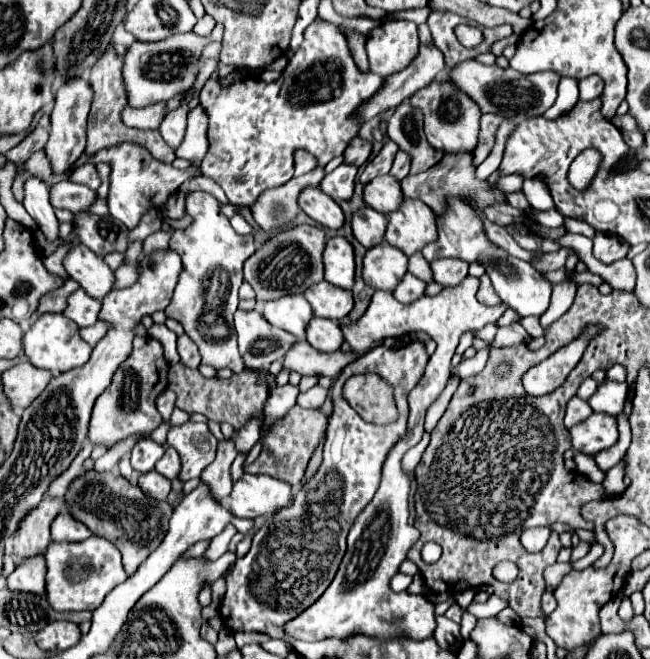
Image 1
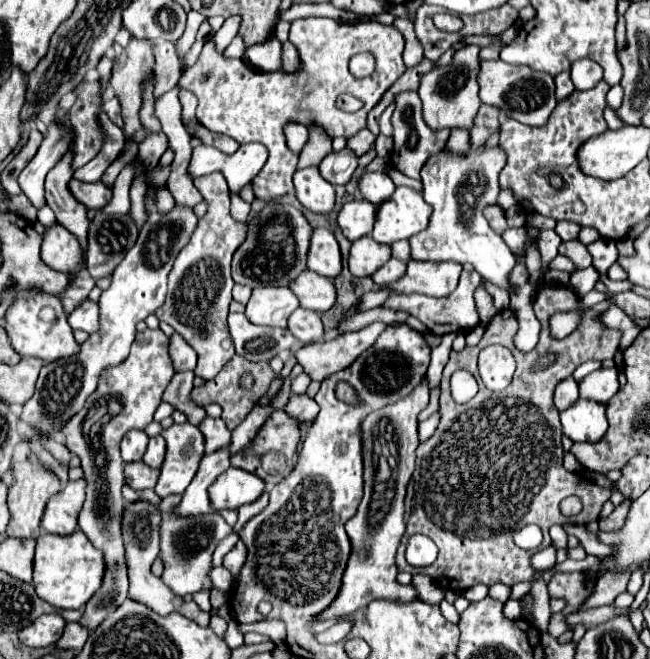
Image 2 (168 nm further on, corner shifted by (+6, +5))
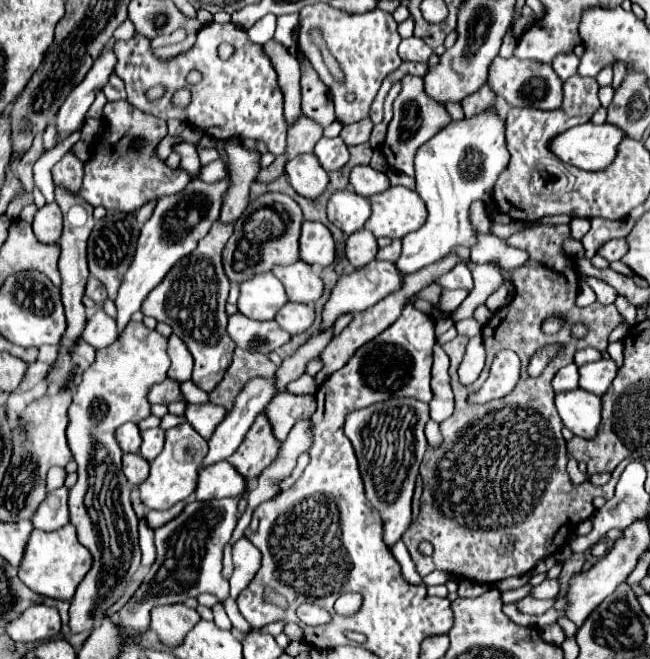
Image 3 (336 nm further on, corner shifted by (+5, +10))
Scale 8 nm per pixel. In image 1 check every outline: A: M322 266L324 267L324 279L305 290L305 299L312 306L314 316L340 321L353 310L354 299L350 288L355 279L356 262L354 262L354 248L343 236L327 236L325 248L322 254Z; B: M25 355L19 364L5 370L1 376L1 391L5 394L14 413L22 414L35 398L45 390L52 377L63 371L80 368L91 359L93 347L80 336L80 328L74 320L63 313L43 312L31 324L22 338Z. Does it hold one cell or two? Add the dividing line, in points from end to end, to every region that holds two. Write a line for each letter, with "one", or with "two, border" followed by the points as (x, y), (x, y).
A: two, border (323, 279), (334, 285), (349, 289)
B: two, border (24, 358), (36, 367), (46, 369), (52, 376)

